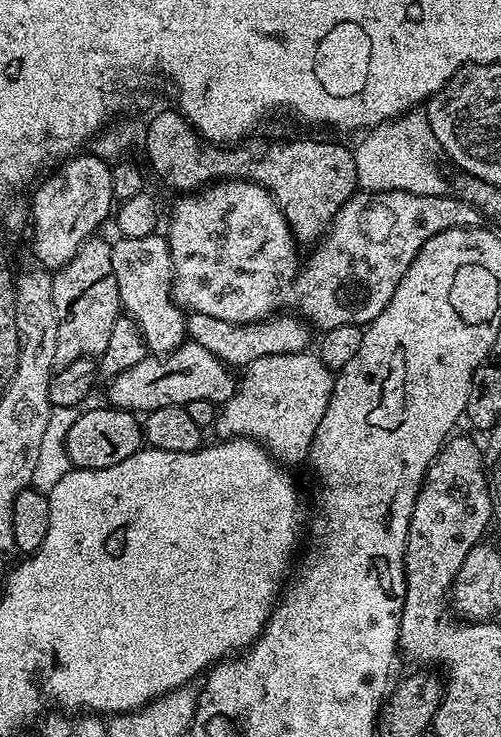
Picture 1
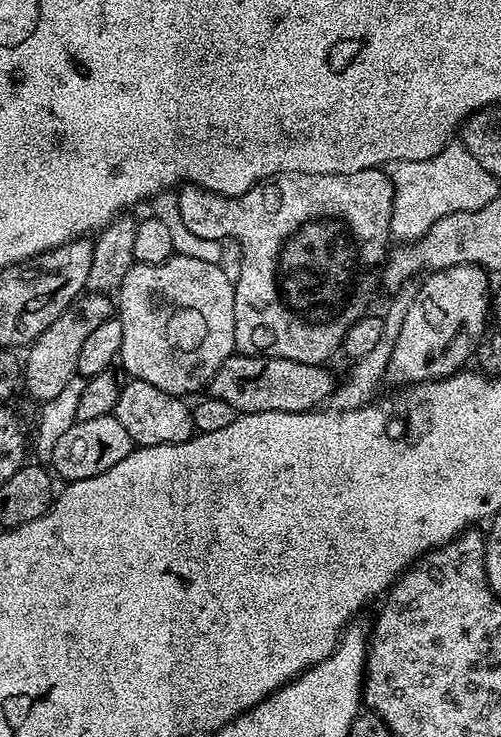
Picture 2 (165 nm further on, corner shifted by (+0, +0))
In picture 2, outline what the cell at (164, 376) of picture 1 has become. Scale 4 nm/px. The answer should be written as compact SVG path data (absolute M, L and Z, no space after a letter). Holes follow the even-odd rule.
M234 354L222 362L220 369L209 382L207 391L214 398L222 398L222 402L230 402L230 406L236 408L237 413L246 412L310 412L321 407L320 404L331 397L338 383L337 377L332 377L332 372L324 364L303 364L302 362L290 362L286 358L274 358L273 356L241 356Z

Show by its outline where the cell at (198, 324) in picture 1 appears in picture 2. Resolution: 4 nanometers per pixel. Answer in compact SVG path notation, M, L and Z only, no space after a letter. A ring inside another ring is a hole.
M384 168L358 170L358 174L302 174L282 172L261 180L241 196L223 196L217 192L207 192L196 184L185 184L175 193L178 211L182 214L183 225L193 234L205 237L223 238L229 236L240 247L240 277L235 277L234 294L234 342L236 352L241 356L273 356L286 358L290 362L303 364L324 364L335 352L341 351L348 328L354 326L369 311L372 295L376 292L376 267L383 265L390 255L390 233L392 231L392 207L394 206L394 186Z

